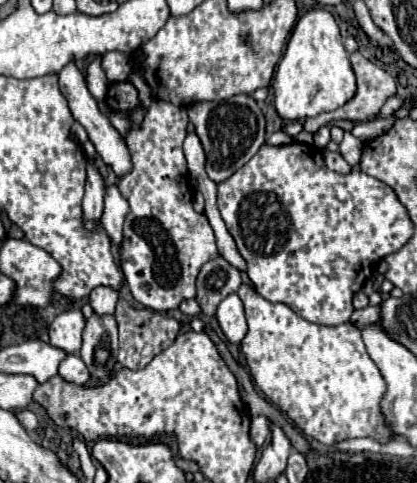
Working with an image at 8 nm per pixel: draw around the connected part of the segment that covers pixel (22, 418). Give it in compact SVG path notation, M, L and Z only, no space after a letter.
M28 409L26 411L20 411L20 413L16 413L16 417L28 429L28 433L38 431L38 419L36 419L36 415L32 411L28 411Z

